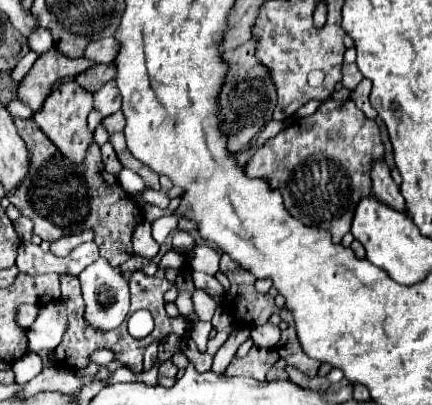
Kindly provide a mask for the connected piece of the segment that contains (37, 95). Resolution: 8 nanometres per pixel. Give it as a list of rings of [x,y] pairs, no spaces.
[[[52,48],[34,62],[32,70],[20,82],[18,100],[22,100],[26,106],[32,108],[32,112],[36,112],[50,94],[54,82],[66,76],[76,76],[86,68],[90,68],[92,64],[94,62],[90,62],[88,58],[78,58],[78,60],[64,58],[60,50]]]

